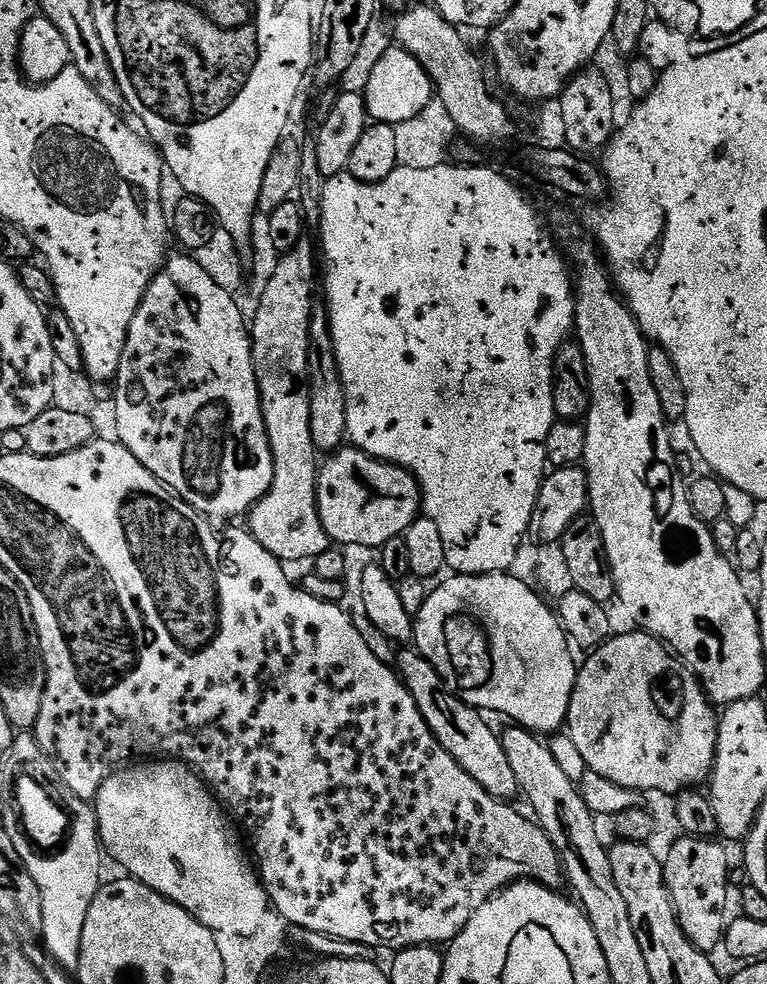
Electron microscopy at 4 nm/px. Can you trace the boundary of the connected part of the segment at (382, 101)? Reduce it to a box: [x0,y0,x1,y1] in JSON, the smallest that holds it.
[362,47,434,126]

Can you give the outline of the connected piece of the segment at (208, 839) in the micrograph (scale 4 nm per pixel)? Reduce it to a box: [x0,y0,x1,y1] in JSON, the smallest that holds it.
[94,758,270,935]

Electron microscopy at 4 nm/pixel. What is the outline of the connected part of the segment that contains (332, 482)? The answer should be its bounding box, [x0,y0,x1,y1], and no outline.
[316,446,422,550]

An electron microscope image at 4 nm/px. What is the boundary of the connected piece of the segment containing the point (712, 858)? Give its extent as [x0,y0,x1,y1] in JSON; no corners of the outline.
[662,835,728,954]

